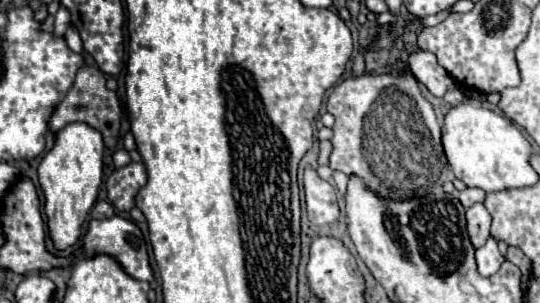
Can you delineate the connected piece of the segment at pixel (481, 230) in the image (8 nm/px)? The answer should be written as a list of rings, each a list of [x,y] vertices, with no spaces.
[[[477,203],[477,205],[469,207],[465,217],[467,217],[467,233],[469,233],[471,243],[475,247],[481,247],[489,237],[489,225],[491,225],[491,217],[489,217],[485,205]]]

